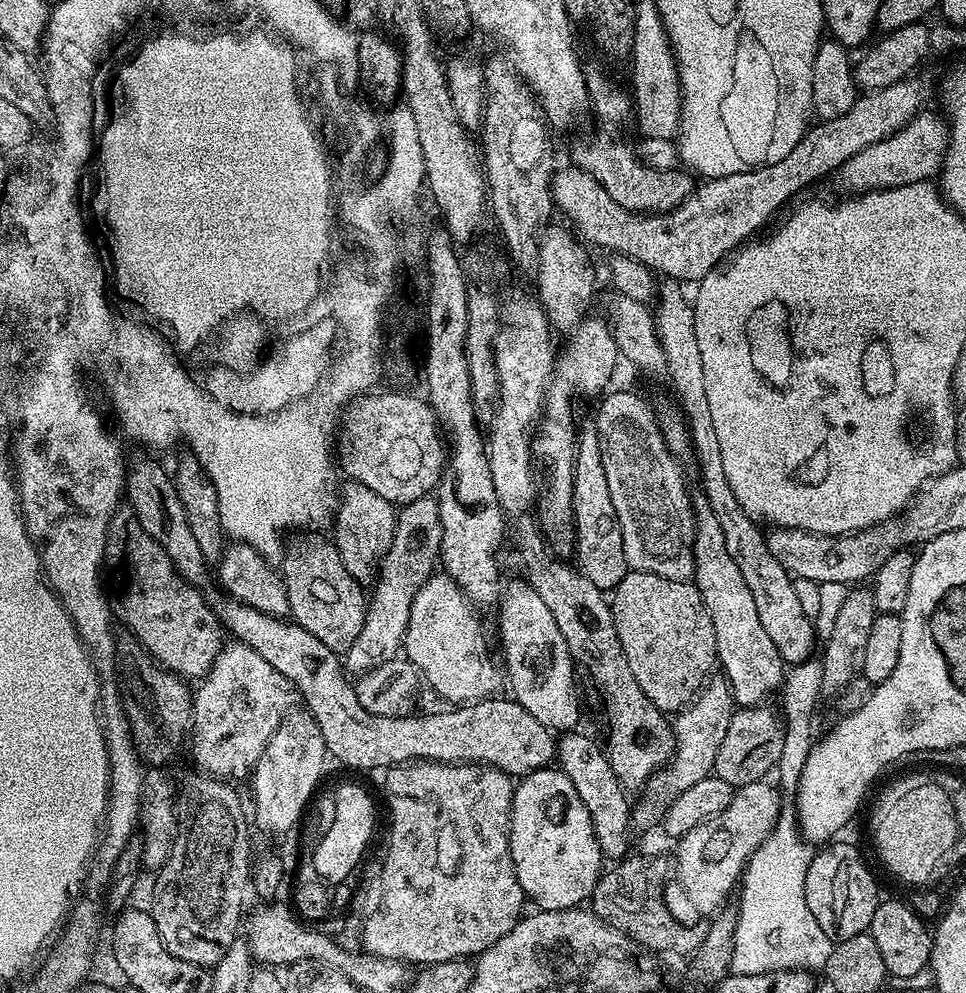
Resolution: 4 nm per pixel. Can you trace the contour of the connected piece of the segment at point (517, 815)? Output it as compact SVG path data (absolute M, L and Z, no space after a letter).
M559 767L539 768L526 776L519 777L518 783L512 790L508 845L518 882L525 897L531 903L533 900L537 909L549 912L579 908L591 897L594 886L600 881L602 857L598 842L594 838L594 826L590 822L590 814L586 806L582 806L582 798L578 798L574 782L570 782L570 778L566 778L566 774L560 771Z

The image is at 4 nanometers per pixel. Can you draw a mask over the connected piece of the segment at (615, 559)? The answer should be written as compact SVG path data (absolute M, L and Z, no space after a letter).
M595 423L581 427L576 433L576 469L574 470L574 506L576 523L576 543L574 545L574 564L582 575L603 590L615 590L618 582L629 572L626 562L626 546L622 546L622 526L618 522L618 510L614 510L614 498L610 498L610 482L606 482L606 466L602 462L600 433Z

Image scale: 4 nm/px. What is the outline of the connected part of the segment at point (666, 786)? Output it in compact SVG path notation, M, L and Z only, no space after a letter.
M712 678L697 692L695 700L687 708L675 713L672 732L676 735L676 750L671 760L648 779L642 792L644 801L632 808L631 823L636 828L652 828L655 824L657 827L658 822L663 821L665 810L674 802L674 798L678 798L678 794L690 790L690 786L702 782L702 778L713 775L715 758L722 747L733 711L734 701L728 681Z

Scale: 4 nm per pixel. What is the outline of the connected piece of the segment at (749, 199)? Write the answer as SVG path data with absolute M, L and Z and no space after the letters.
M913 74L877 92L857 95L854 106L850 106L846 114L813 123L786 158L757 172L730 174L720 180L705 179L701 188L700 185L693 187L691 194L669 212L645 214L626 210L606 194L591 174L575 166L555 169L551 182L552 203L589 245L597 244L600 248L612 249L613 253L634 258L661 277L677 282L699 282L725 257L751 241L759 233L756 231L791 196L818 183L831 172L832 175L839 173L841 165L854 158L858 150L866 150L866 146L874 146L874 142L882 142L890 134L902 130L902 126L920 115L931 96L933 99L934 84L932 88L931 82L923 80L920 74Z

